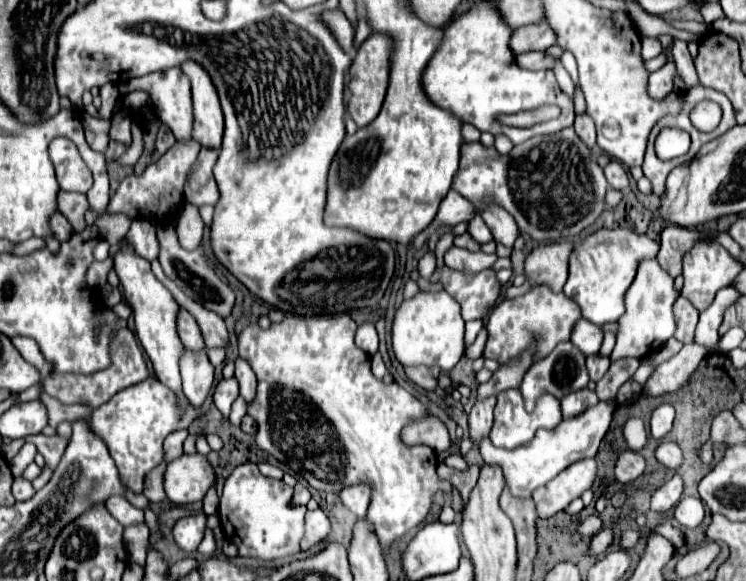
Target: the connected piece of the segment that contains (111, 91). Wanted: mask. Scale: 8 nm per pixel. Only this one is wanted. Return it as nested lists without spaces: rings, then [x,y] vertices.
[[[113,83],[103,85],[103,87],[101,87],[101,101],[103,101],[103,105],[101,105],[101,109],[99,109],[101,119],[109,121],[109,119],[111,119],[111,111],[113,111],[115,103],[119,101],[119,89],[117,89]]]

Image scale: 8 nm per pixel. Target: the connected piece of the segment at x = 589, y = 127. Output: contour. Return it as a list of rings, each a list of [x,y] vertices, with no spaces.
[[[587,113],[575,115],[575,131],[585,141],[587,147],[595,145],[595,123],[591,121],[591,117]]]

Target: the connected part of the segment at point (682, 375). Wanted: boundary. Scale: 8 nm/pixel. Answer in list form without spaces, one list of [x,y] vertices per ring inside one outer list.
[[[685,345],[679,353],[657,367],[657,371],[643,385],[643,393],[657,397],[665,393],[675,393],[679,387],[687,385],[699,363],[707,357],[705,347]]]

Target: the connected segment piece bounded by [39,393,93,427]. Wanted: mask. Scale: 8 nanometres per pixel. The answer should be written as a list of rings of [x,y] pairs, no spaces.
[[[41,393],[39,399],[45,403],[45,407],[49,411],[49,423],[53,427],[57,427],[61,421],[75,421],[79,417],[89,417],[91,411],[93,411],[87,405],[63,405],[57,399],[49,397],[47,393]]]

